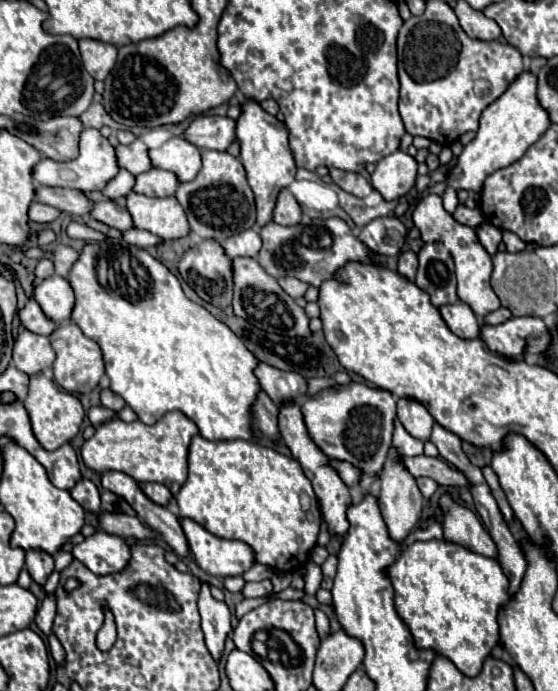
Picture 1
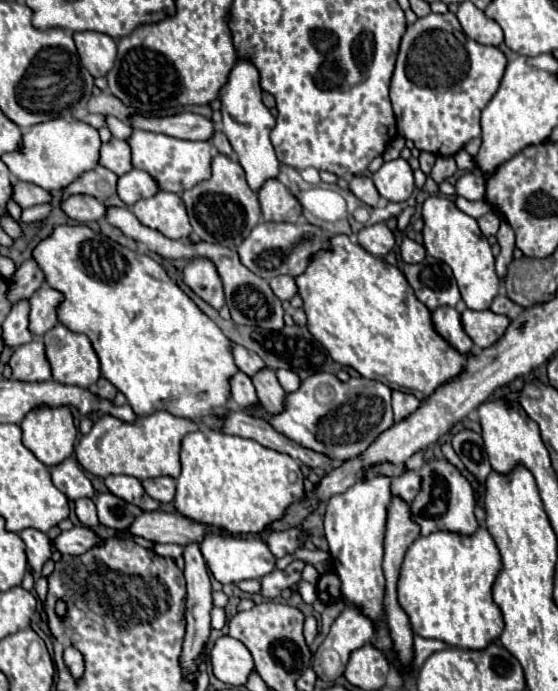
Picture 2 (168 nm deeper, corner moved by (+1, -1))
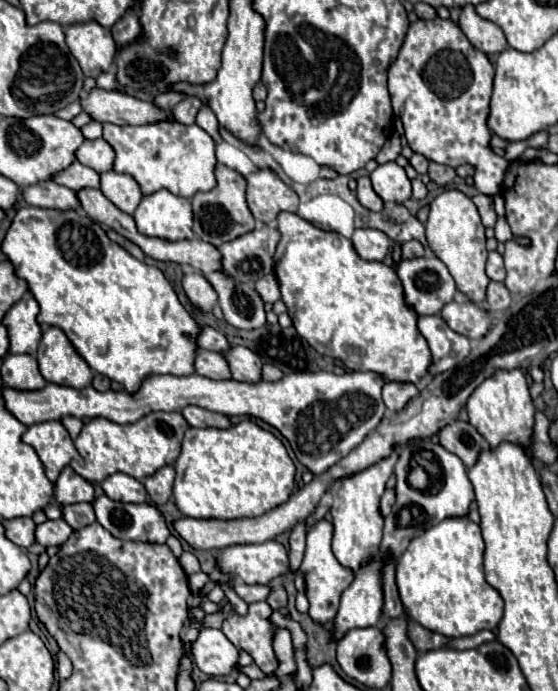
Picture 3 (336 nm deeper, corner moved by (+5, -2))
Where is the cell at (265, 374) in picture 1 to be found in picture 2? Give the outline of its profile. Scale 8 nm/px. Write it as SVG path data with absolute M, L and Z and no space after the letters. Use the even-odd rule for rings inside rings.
M233 344L233 358L235 358L237 368L251 378L253 378L253 372L259 372L261 368L267 368L265 362L255 352L251 352L243 346L237 346L237 344Z

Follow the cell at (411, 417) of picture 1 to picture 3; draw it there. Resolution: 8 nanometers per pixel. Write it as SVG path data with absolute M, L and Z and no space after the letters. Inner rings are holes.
M385 381L385 385L383 385L383 401L391 411L401 411L417 393L419 393L419 389L415 383Z

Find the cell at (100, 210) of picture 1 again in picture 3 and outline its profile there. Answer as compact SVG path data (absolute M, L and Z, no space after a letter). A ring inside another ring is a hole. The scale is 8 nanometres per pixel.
M39 181L37 185L29 185L21 189L21 197L35 207L49 207L49 209L77 209L77 193L55 181Z

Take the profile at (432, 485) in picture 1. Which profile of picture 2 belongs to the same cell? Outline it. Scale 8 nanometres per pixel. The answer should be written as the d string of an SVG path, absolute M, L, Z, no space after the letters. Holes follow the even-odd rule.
M407 472L405 476L391 480L391 492L407 502L413 502L419 490L421 490L421 476L417 472Z

